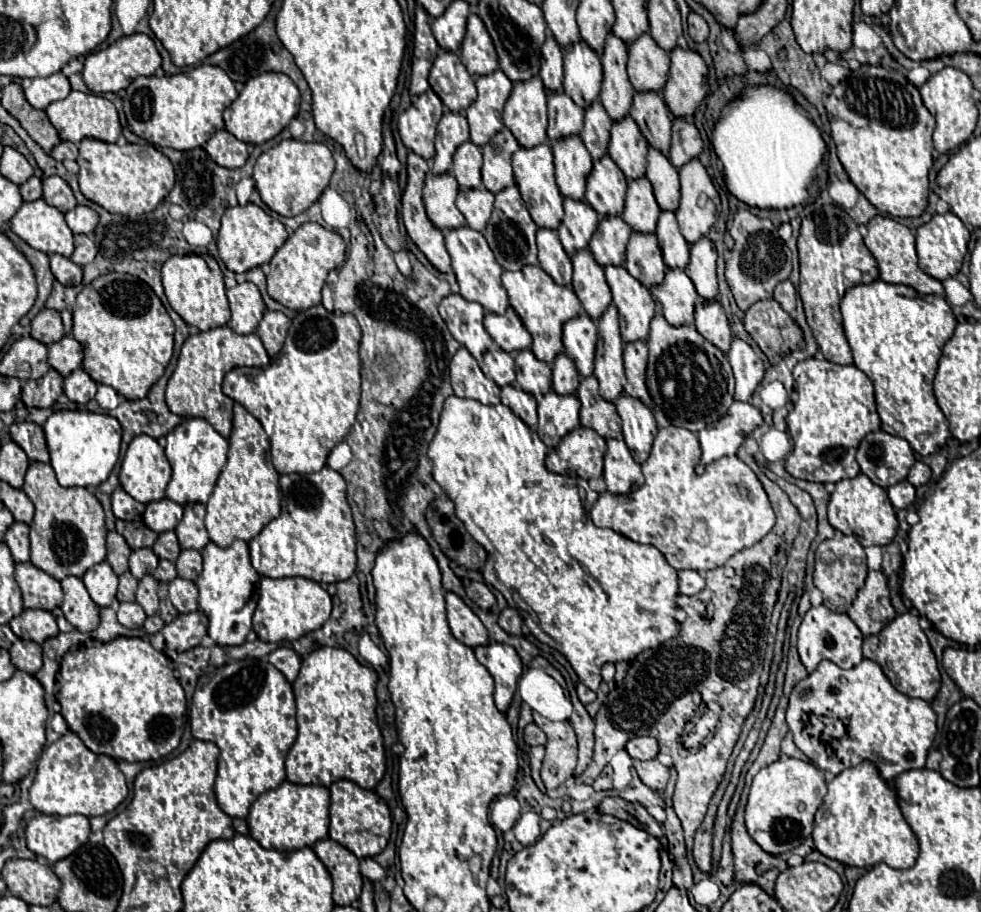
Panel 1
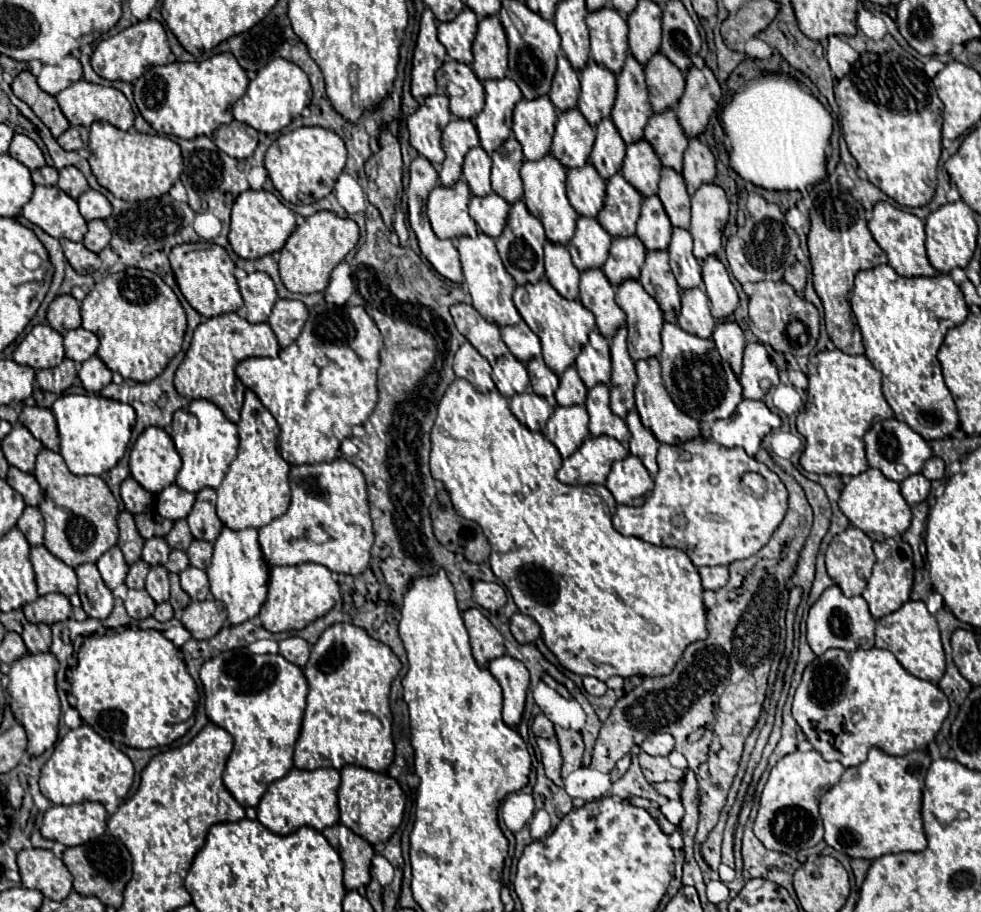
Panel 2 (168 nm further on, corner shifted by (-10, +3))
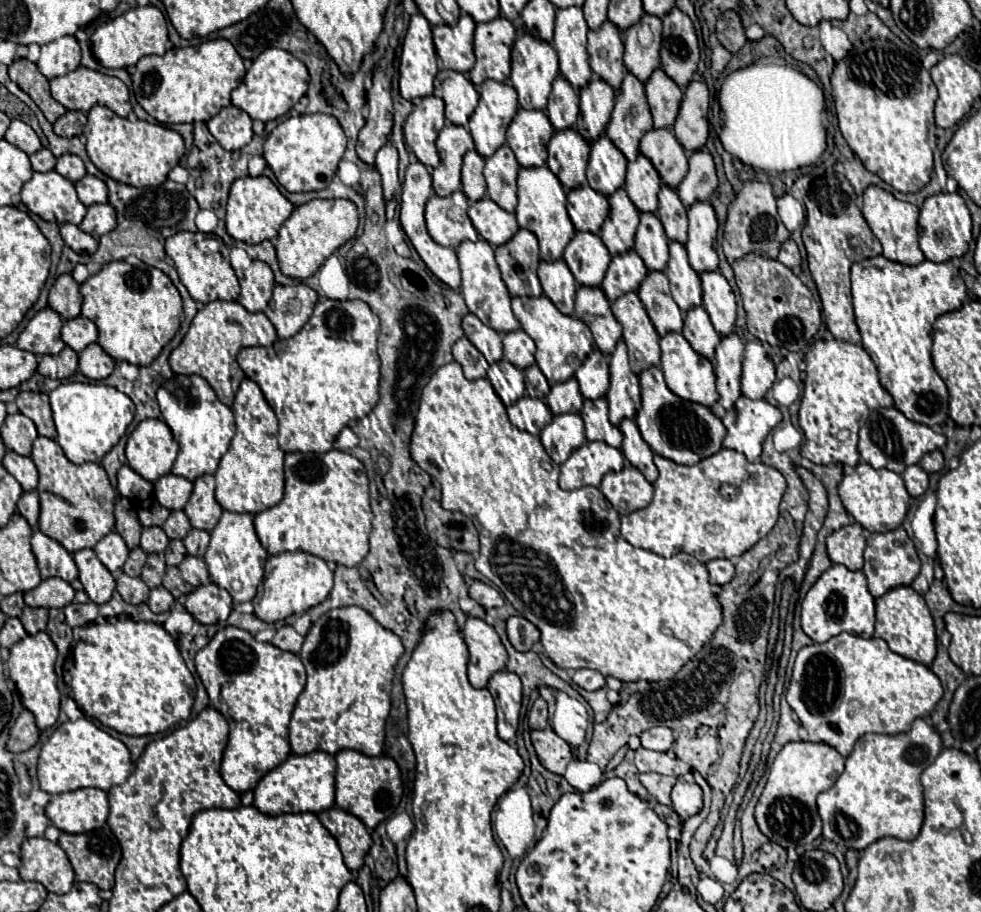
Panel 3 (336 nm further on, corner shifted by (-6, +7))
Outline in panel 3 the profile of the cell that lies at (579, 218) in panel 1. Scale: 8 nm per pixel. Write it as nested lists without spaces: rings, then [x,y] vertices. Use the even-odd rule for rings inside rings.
[[[576,232],[572,242],[564,250],[564,262],[568,264],[580,286],[600,288],[600,280],[604,280],[608,260],[608,248],[600,240],[600,236],[590,232]]]

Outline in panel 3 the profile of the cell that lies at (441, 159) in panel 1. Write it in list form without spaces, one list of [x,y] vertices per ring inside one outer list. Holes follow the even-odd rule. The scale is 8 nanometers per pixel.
[[[448,122],[438,134],[436,148],[440,154],[440,166],[432,170],[432,188],[438,196],[450,196],[460,188],[462,158],[466,152],[474,150],[474,142],[466,128]]]

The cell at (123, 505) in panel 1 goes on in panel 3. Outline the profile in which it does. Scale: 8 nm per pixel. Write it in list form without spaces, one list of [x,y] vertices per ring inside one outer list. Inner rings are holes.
[[[128,464],[118,470],[118,492],[128,500],[146,500],[152,494],[152,482],[144,480]]]

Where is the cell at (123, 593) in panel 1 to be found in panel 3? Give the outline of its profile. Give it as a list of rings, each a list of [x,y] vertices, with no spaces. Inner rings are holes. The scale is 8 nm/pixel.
[[[134,548],[134,550],[130,550],[130,556],[128,556],[126,564],[122,566],[122,570],[128,576],[140,576],[140,572],[144,568],[144,562],[146,562],[146,552],[142,548]]]

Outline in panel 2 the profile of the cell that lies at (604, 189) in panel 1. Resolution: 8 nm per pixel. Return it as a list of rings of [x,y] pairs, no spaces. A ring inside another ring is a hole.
[[[618,172],[606,180],[606,200],[598,214],[598,222],[610,236],[628,236],[636,232],[642,194]]]

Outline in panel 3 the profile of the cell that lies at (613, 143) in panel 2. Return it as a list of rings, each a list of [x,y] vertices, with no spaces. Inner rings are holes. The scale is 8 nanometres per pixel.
[[[600,136],[592,142],[592,154],[588,162],[588,186],[604,196],[610,196],[624,186],[628,160],[606,138]]]

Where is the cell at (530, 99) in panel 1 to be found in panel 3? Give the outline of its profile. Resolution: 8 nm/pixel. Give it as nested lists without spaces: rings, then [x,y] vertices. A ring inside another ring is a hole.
[[[518,110],[508,126],[506,144],[512,148],[522,168],[546,166],[546,146],[552,138],[552,124],[542,110]]]

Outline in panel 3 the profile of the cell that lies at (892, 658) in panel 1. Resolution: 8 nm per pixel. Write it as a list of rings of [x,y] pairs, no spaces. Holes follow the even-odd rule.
[[[898,586],[888,590],[884,596],[876,598],[876,638],[888,642],[890,650],[912,658],[922,664],[930,664],[936,656],[936,632],[934,620],[924,598],[912,586]]]

